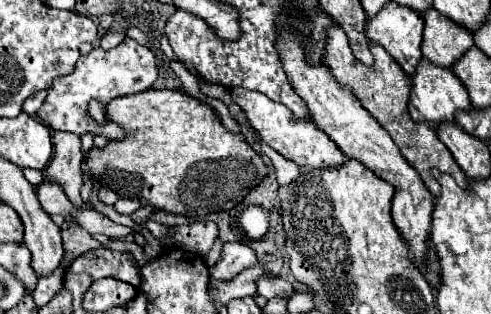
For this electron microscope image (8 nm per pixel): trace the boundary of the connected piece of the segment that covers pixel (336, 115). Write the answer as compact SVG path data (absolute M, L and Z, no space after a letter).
M283 31L277 41L277 49L281 55L283 67L287 71L287 77L291 77L293 89L303 97L303 101L307 103L307 107L311 111L313 123L321 131L325 131L337 143L337 147L343 149L343 153L347 157L357 159L367 169L371 169L377 177L385 179L387 183L391 183L395 187L395 199L393 199L393 207L391 207L393 221L395 221L399 233L403 237L407 237L407 243L411 247L409 257L419 267L423 267L435 199L423 185L419 173L411 165L407 165L405 157L401 157L401 151L393 143L391 135L381 129L381 125L363 109L363 105L357 101L357 97L353 97L353 93L347 87L341 87L335 81L335 77L329 73L329 69L325 65L307 65L305 63L305 53L301 49L301 41L295 31Z

